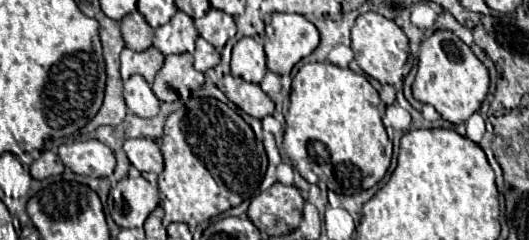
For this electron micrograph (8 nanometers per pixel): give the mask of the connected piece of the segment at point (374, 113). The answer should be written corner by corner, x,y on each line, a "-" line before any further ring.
305,63
303,67
299,67
291,85
283,136
285,155
309,183
319,183
319,177
325,175
329,191
343,195
361,193
379,183
391,165
391,141
383,127
381,108
385,106
379,93
371,87
365,75
357,75
351,69
341,69
331,63

